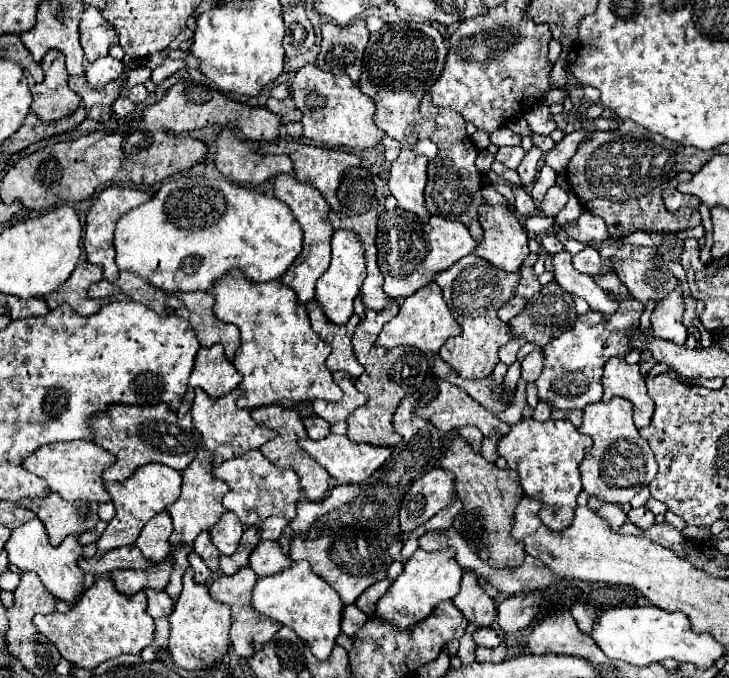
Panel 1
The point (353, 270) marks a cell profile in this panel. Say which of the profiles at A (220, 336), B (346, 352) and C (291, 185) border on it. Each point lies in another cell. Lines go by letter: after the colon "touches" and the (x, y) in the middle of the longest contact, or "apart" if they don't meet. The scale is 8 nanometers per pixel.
A: apart
B: touches (328, 319)
C: touches (327, 266)

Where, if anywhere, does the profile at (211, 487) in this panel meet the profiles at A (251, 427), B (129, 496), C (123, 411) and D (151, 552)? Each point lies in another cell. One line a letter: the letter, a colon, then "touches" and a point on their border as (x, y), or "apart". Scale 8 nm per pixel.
A: touches (213, 454)
B: touches (180, 491)
C: touches (193, 460)
D: touches (172, 528)

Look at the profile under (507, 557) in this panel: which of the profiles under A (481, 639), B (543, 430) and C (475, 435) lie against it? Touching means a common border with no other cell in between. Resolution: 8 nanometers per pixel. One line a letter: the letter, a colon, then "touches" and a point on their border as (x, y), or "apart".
A: apart
B: touches (517, 479)
C: touches (467, 443)

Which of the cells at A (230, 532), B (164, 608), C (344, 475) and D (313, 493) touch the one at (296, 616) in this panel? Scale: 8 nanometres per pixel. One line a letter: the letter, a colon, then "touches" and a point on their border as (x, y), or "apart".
A: apart
B: apart
C: apart
D: apart

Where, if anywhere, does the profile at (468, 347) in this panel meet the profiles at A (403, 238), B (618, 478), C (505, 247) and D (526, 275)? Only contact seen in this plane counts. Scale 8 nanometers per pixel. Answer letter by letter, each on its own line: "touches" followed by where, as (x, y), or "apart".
A: touches (452, 265)
B: apart
C: touches (493, 264)
D: touches (517, 282)

